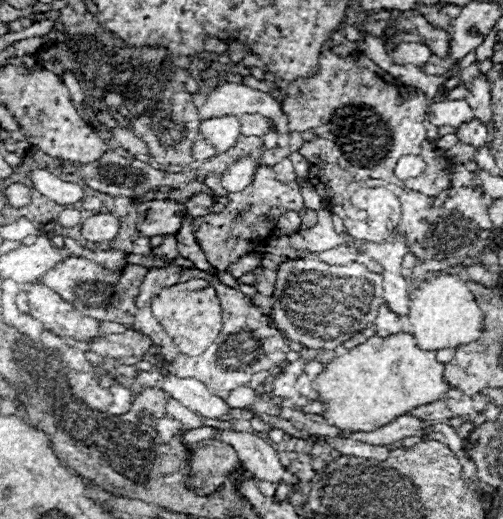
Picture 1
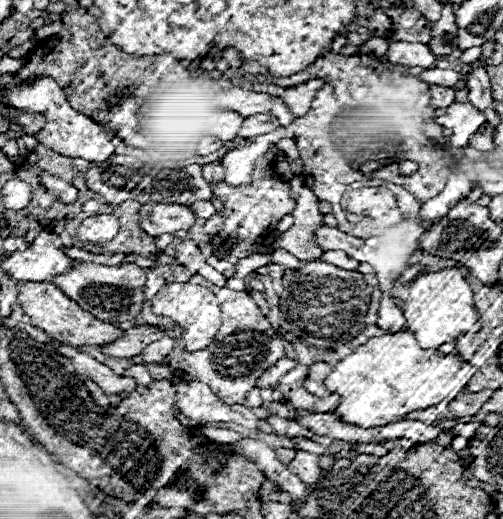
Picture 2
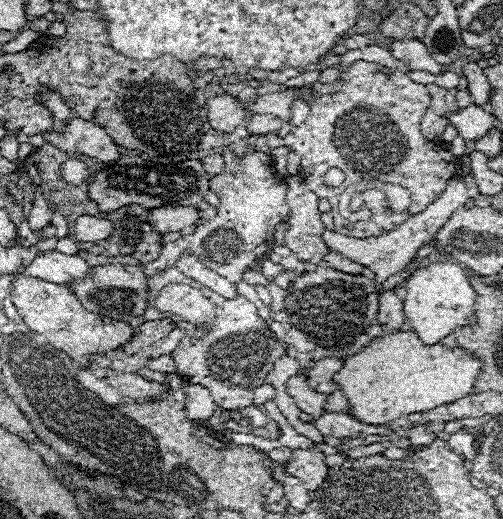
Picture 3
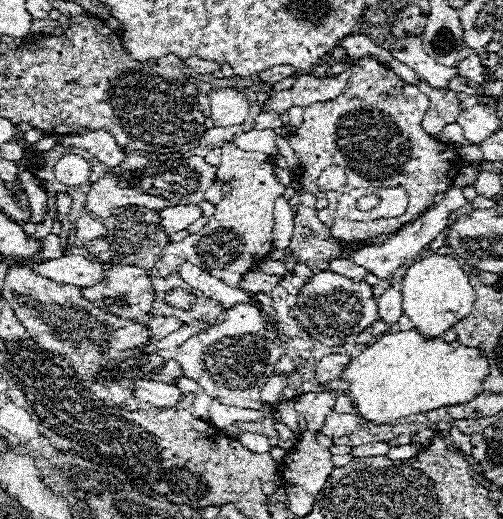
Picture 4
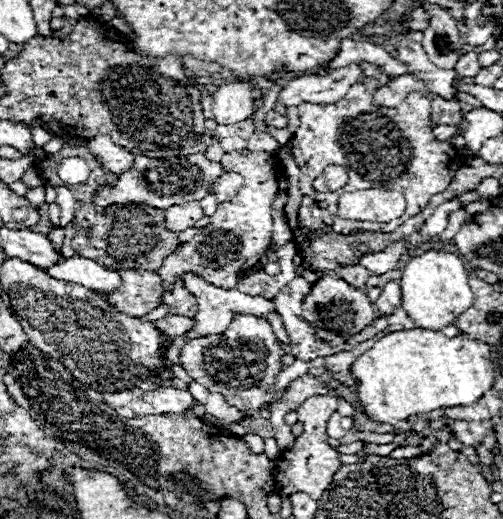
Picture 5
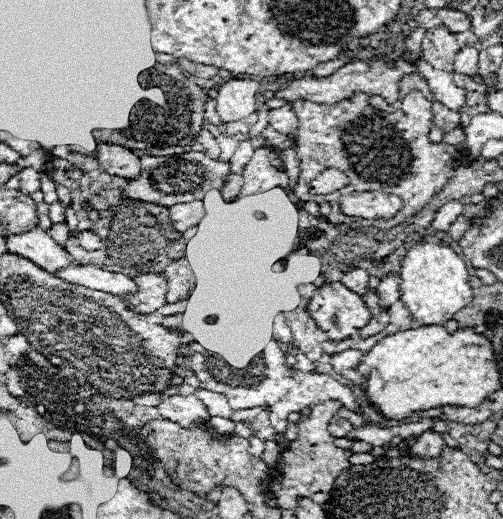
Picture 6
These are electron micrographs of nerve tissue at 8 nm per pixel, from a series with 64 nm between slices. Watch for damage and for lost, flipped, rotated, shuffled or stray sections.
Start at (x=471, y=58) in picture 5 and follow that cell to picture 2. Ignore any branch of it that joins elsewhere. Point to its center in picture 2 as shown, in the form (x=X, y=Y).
(x=478, y=81)

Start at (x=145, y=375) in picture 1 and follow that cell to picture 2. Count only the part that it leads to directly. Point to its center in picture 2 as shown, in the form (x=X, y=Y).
(x=195, y=398)

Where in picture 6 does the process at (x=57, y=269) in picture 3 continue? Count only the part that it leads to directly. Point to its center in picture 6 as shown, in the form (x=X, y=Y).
(x=94, y=278)

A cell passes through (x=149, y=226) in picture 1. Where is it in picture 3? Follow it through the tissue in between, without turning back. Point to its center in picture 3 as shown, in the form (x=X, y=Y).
(x=167, y=219)

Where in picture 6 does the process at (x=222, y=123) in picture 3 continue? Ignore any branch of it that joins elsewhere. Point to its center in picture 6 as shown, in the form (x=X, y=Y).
(x=237, y=99)

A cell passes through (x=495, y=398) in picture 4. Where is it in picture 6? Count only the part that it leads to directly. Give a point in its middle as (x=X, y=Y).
(x=460, y=415)

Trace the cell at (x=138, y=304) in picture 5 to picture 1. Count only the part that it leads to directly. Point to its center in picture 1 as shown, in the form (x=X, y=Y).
(x=97, y=292)

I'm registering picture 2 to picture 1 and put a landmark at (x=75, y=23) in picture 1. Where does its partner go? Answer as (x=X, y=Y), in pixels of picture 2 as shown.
(x=75, y=23)

